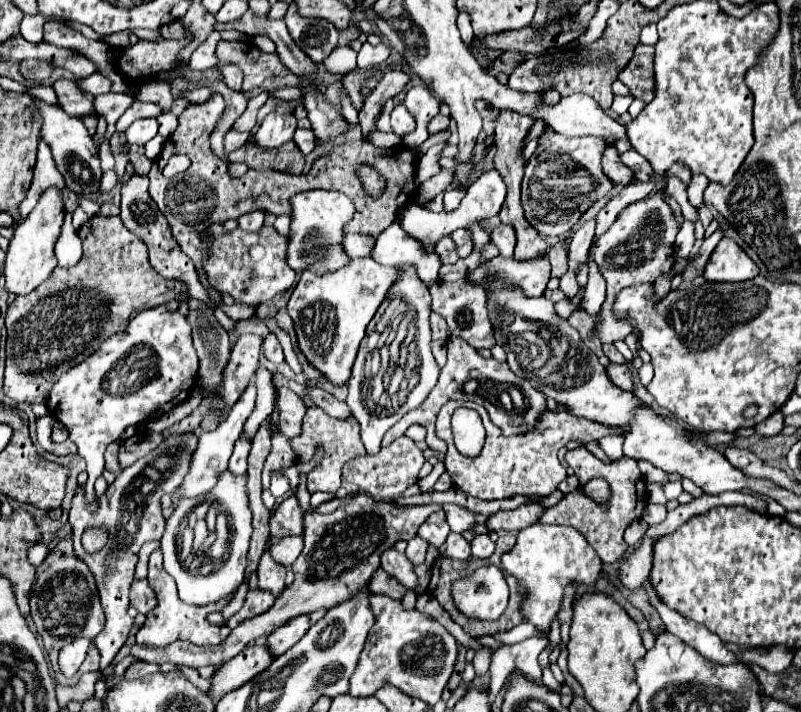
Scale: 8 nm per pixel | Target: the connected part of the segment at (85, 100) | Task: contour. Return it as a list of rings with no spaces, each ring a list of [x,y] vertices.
[[[59,79],[53,85],[59,105],[63,111],[71,117],[85,117],[95,113],[95,97],[89,93],[83,93],[79,87],[75,87],[73,81],[69,79]]]

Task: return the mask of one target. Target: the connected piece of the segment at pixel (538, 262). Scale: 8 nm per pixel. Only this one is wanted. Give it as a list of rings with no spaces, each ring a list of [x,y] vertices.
[[[493,257],[493,259],[489,259],[489,263],[485,263],[485,267],[477,267],[467,277],[467,281],[477,283],[489,295],[489,289],[485,287],[485,279],[491,273],[501,275],[501,279],[505,279],[505,283],[509,283],[509,287],[521,287],[521,291],[525,291],[525,295],[529,295],[529,297],[541,297],[547,281],[549,281],[551,265],[549,265],[547,257],[535,259],[535,261],[517,261],[513,257],[511,259]]]

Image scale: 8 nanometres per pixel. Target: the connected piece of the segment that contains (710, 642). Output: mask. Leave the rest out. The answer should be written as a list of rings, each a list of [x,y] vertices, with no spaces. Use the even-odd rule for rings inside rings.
[[[645,581],[645,589],[647,589],[647,595],[649,595],[649,601],[651,605],[655,605],[655,609],[659,611],[663,623],[665,623],[665,629],[673,635],[677,635],[681,641],[685,641],[689,647],[697,649],[705,659],[713,661],[713,663],[721,663],[721,665],[729,665],[729,663],[741,663],[737,659],[737,653],[729,651],[725,647],[725,643],[711,631],[707,631],[707,627],[701,627],[697,625],[695,621],[683,617],[681,613],[669,609],[667,605],[663,605],[655,591],[651,589],[649,581]]]

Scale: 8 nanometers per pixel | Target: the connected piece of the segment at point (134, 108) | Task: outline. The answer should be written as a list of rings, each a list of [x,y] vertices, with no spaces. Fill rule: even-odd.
[[[135,101],[117,121],[117,131],[123,133],[135,119],[143,119],[143,117],[159,117],[161,115],[161,107],[155,103],[143,103],[143,101]]]

